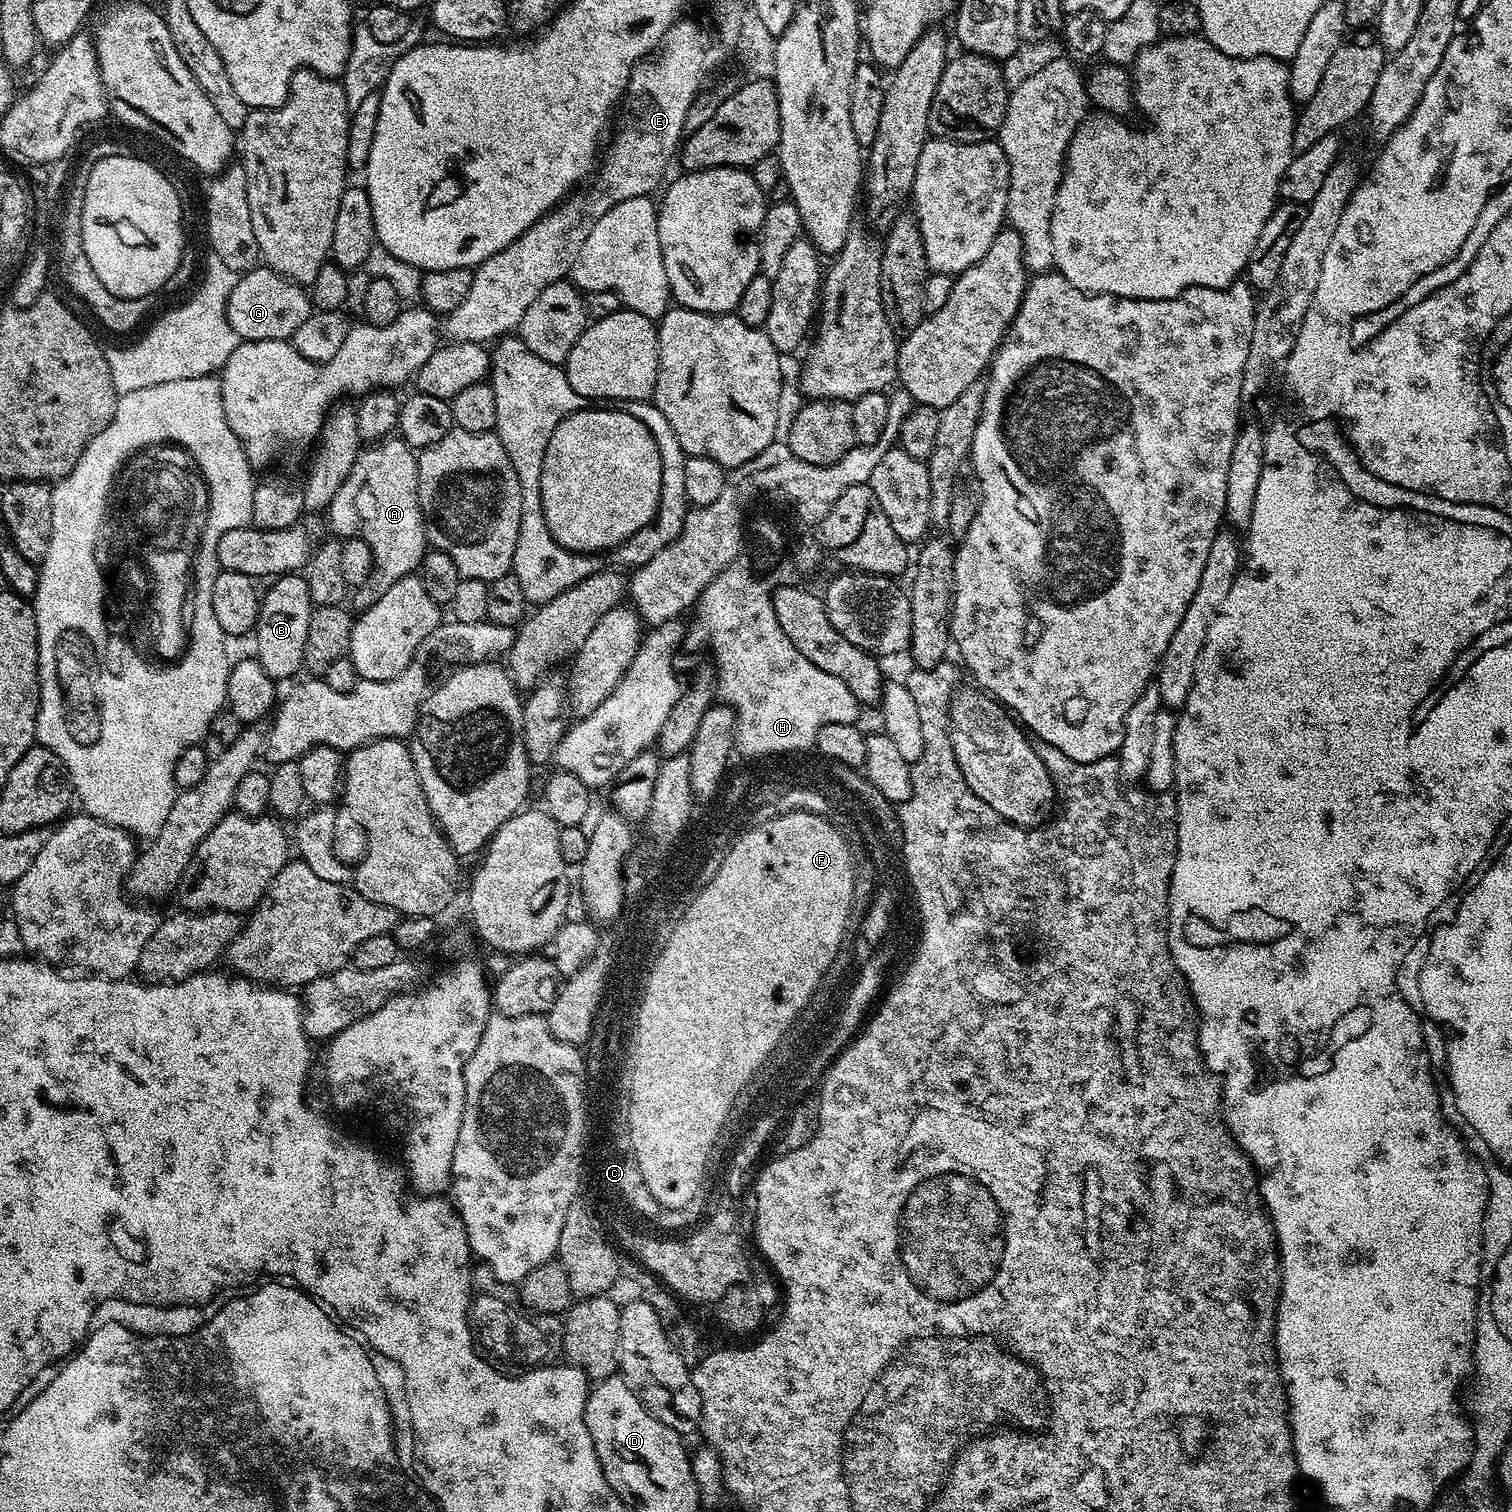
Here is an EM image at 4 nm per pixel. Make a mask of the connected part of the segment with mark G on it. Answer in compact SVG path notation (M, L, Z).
M257 266L243 273L237 279L234 290L230 290L230 298L226 306L226 314L232 329L240 335L241 341L245 340L287 340L291 341L294 330L306 322L306 318L314 311L312 297L301 285L293 280L286 279L274 269L267 266Z

